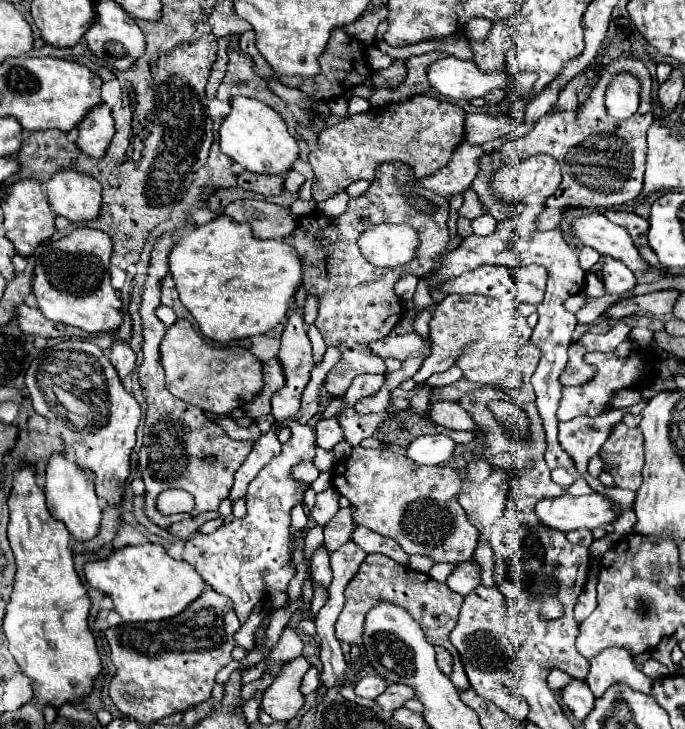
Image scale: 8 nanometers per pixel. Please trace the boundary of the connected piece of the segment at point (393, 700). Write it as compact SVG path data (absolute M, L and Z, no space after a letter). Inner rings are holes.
M389 685L389 687L377 697L377 705L381 707L381 711L393 713L395 709L403 707L409 699L415 699L413 687L409 687L409 685Z

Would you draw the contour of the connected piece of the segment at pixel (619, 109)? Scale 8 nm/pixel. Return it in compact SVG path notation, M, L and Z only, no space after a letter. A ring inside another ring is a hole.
M627 69L619 71L609 81L605 91L607 113L617 119L629 119L639 107L639 91L641 91L641 85L637 77Z

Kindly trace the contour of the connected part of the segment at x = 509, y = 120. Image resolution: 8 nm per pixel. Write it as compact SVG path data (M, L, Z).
M469 113L465 117L465 139L469 143L487 143L515 130L517 122L509 115L492 116L487 113Z

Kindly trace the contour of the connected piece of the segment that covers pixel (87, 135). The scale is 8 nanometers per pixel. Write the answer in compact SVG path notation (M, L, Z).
M103 103L89 111L89 115L83 119L83 123L77 127L77 147L87 153L89 157L101 159L107 153L107 147L113 139L113 117L111 109Z

